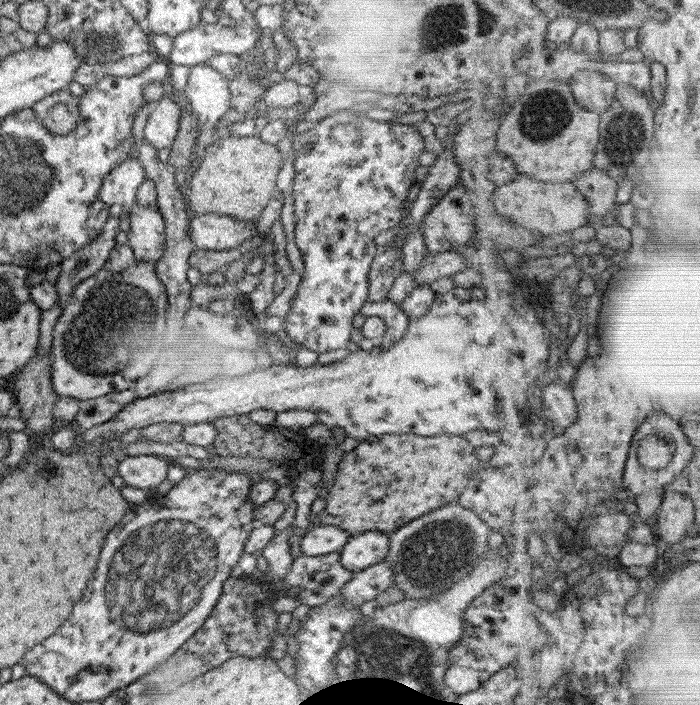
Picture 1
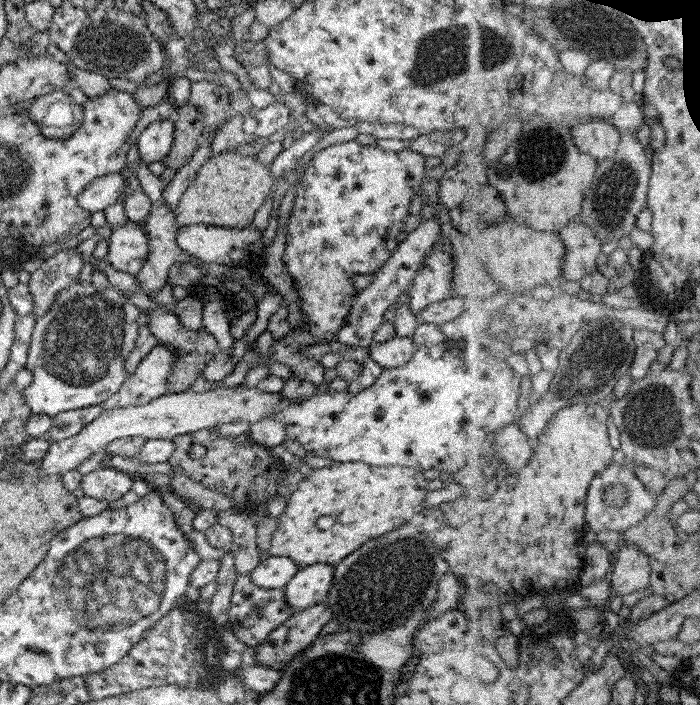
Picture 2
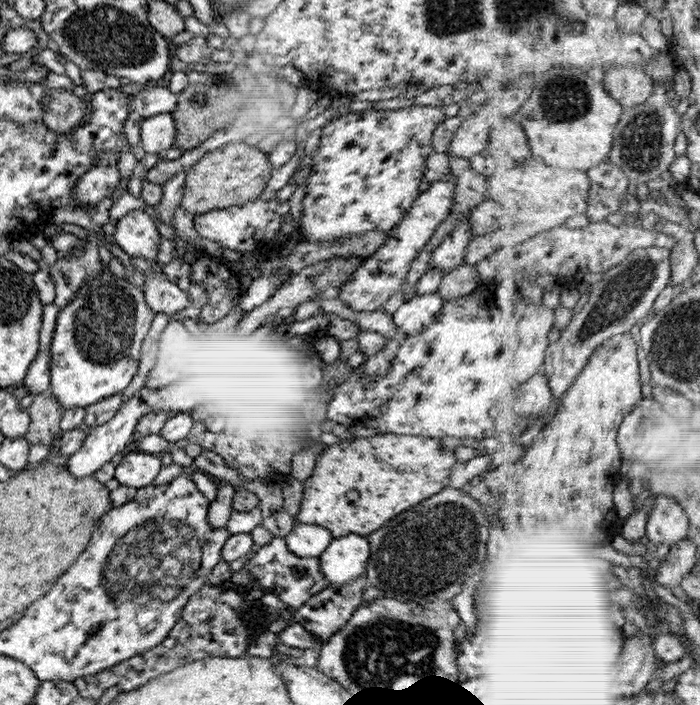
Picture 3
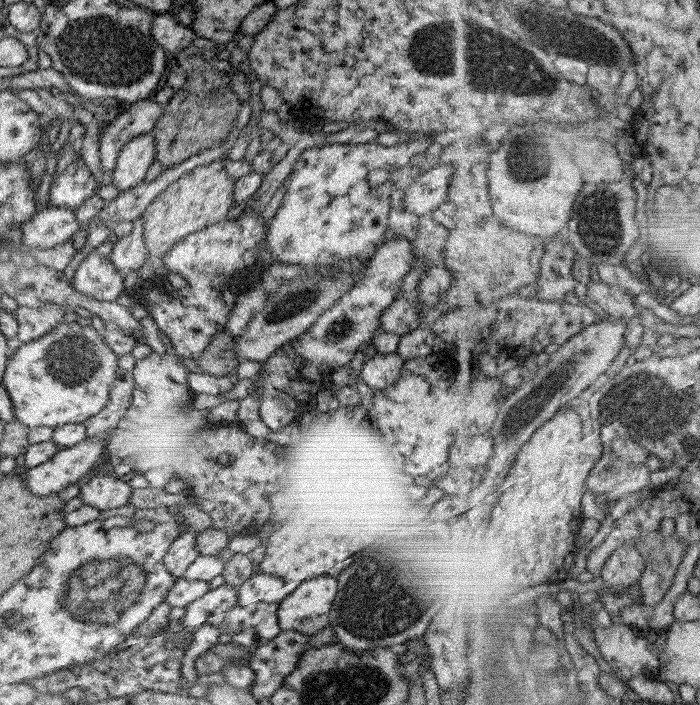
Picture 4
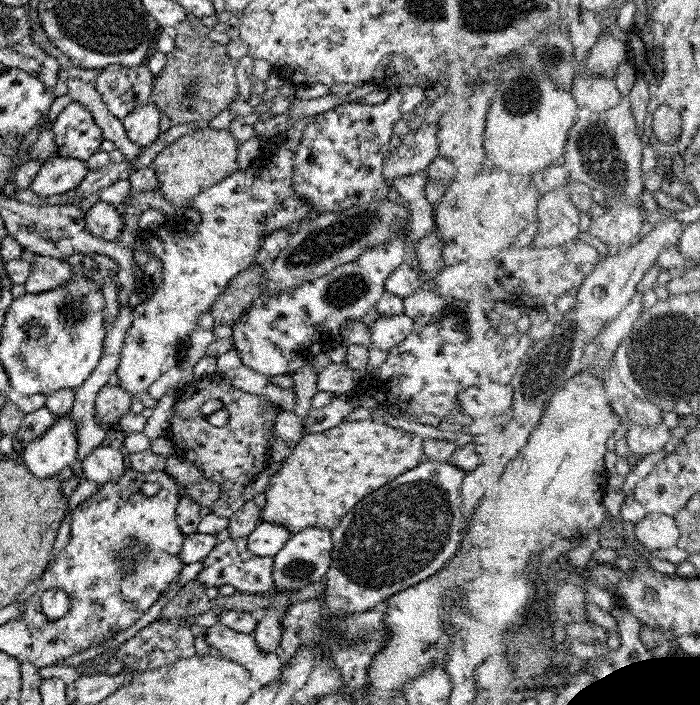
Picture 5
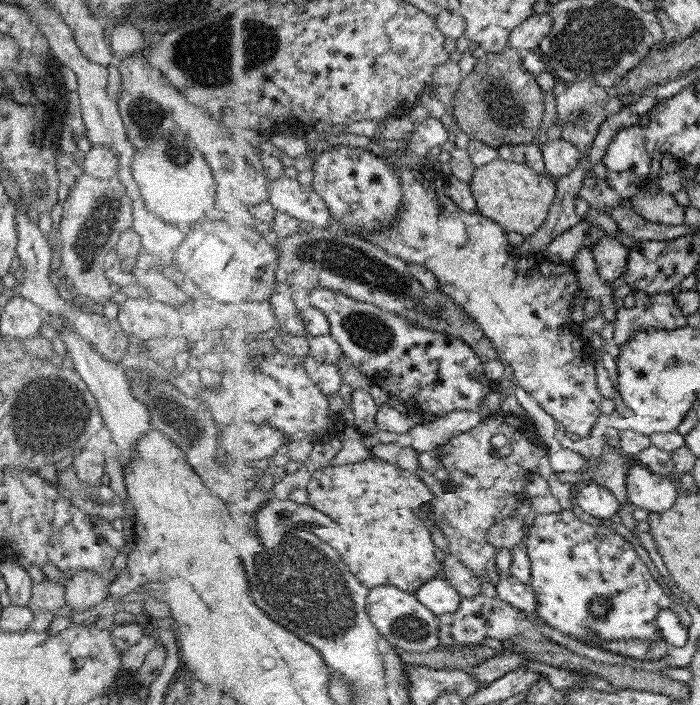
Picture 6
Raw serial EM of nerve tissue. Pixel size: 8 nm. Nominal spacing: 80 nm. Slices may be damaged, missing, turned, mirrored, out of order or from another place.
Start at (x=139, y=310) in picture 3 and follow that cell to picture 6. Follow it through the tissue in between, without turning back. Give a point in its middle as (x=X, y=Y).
(x=668, y=376)

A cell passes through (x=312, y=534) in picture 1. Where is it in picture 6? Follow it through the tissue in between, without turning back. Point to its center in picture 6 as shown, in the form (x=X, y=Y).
(x=440, y=597)

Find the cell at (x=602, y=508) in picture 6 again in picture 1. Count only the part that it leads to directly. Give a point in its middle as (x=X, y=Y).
(x=145, y=472)

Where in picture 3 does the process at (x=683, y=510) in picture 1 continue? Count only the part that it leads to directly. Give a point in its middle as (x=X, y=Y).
(x=669, y=522)

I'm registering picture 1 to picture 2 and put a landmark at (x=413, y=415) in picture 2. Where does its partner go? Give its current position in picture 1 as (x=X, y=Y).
(x=444, y=375)

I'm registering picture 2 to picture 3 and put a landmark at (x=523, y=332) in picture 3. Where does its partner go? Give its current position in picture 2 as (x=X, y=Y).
(x=490, y=389)

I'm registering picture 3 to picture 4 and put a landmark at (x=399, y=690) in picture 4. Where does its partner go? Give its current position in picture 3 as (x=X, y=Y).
(x=445, y=650)

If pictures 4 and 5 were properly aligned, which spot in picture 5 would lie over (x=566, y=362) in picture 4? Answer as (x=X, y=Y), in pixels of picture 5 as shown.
(x=586, y=305)

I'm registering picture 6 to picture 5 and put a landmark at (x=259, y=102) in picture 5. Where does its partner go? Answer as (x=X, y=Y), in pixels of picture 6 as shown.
(x=437, y=132)

